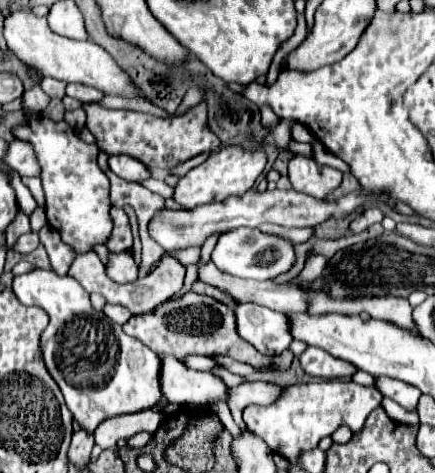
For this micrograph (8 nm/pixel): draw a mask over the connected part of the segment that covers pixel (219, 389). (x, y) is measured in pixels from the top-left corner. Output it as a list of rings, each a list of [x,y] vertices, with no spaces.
[[[174,357],[164,361],[164,393],[174,405],[214,405],[218,401],[228,403],[226,383],[210,371],[194,371]]]

